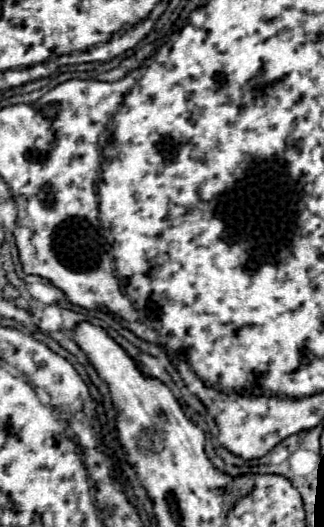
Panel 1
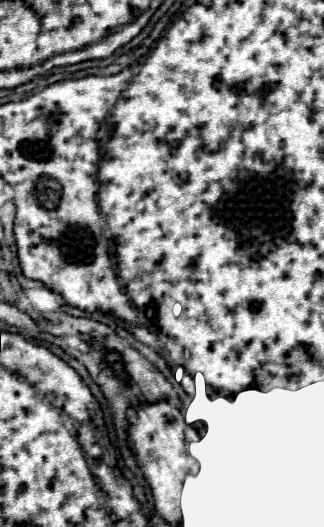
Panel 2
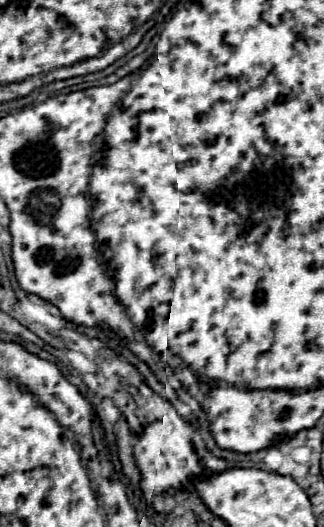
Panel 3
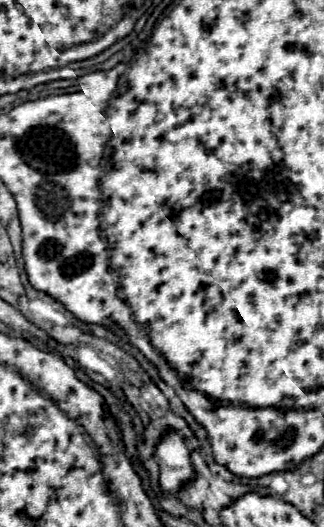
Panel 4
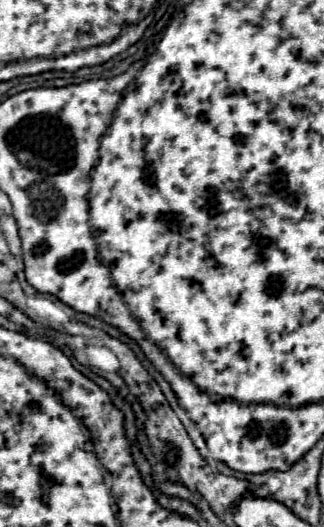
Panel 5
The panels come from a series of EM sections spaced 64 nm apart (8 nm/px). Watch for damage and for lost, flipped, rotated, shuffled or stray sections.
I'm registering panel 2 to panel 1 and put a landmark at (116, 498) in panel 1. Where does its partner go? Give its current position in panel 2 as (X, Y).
(117, 498)

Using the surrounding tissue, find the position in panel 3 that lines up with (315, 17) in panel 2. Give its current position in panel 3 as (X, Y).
(320, 5)

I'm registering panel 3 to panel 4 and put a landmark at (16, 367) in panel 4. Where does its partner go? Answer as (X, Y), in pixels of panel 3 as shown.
(8, 369)

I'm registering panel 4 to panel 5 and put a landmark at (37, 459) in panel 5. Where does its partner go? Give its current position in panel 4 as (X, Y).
(43, 470)

